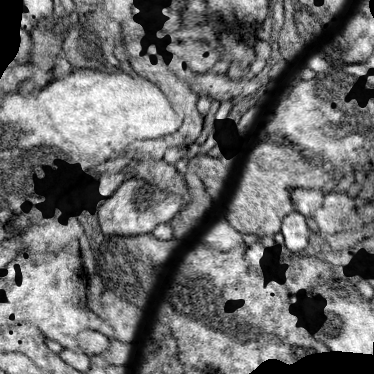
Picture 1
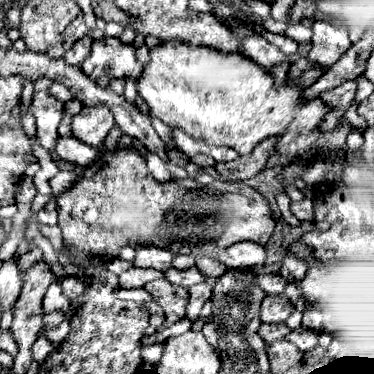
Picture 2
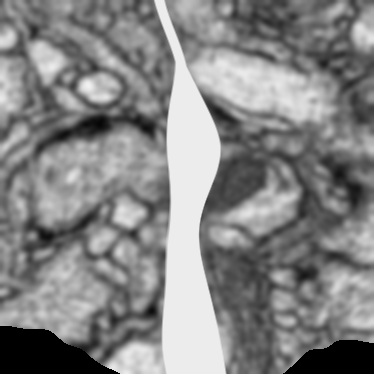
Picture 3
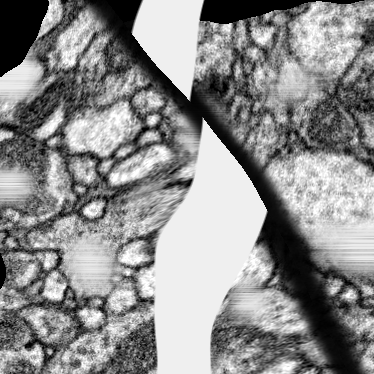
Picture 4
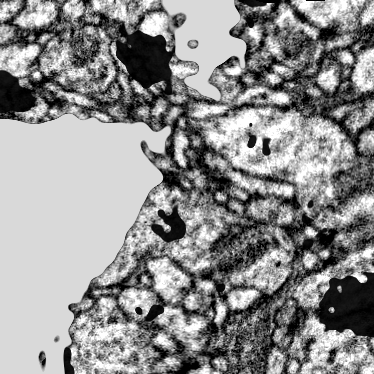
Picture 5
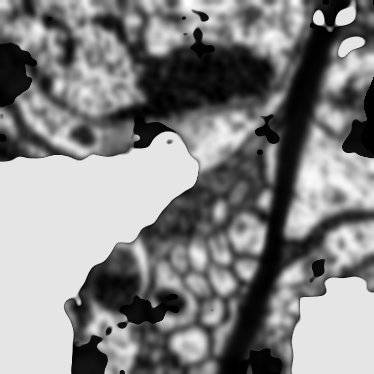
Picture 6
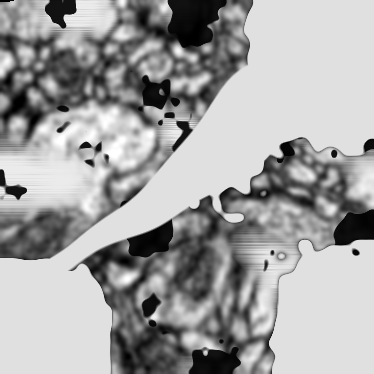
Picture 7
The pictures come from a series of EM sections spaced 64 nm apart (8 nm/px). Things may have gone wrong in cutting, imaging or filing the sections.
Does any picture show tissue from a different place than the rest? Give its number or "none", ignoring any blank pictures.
6

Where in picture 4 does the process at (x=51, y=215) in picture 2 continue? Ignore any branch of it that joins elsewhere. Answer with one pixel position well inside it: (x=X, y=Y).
(x=55, y=286)

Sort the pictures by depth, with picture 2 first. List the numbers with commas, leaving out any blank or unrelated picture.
2, 3, 5, 7, 1, 4

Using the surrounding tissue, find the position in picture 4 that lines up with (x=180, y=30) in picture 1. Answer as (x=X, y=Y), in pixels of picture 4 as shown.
(x=249, y=97)

